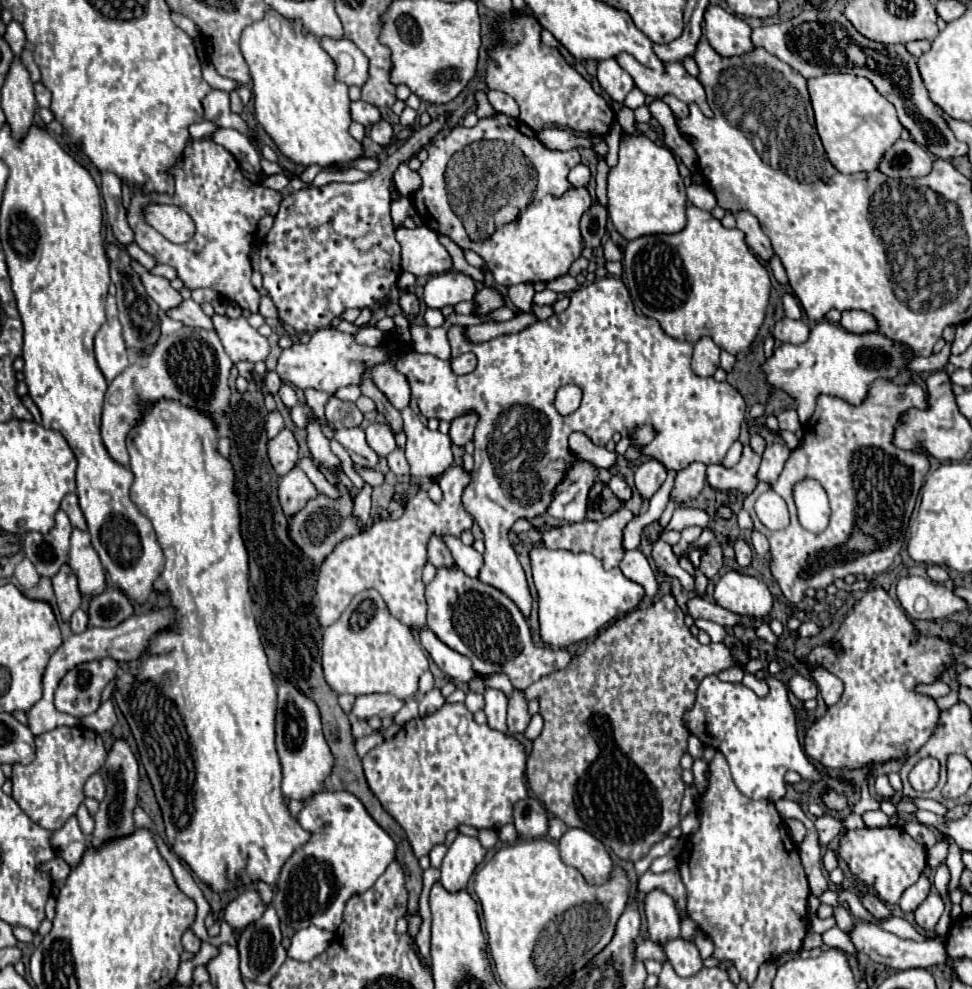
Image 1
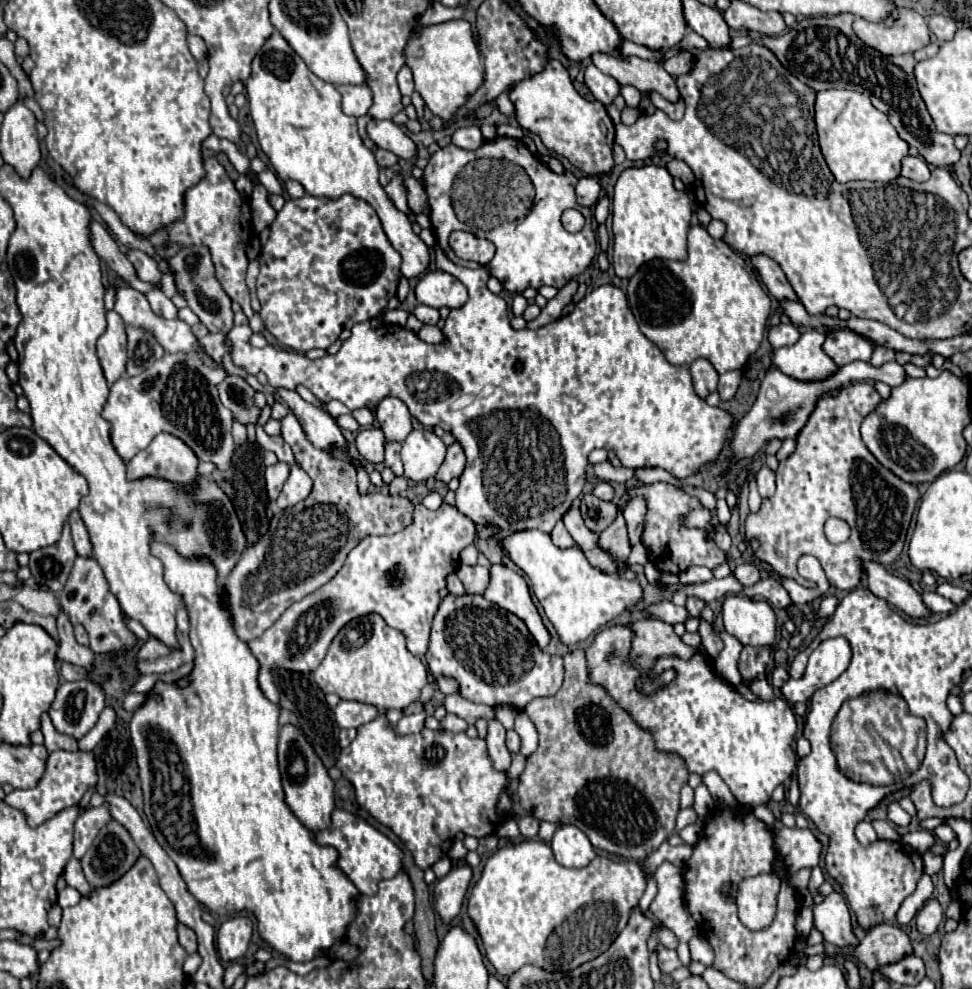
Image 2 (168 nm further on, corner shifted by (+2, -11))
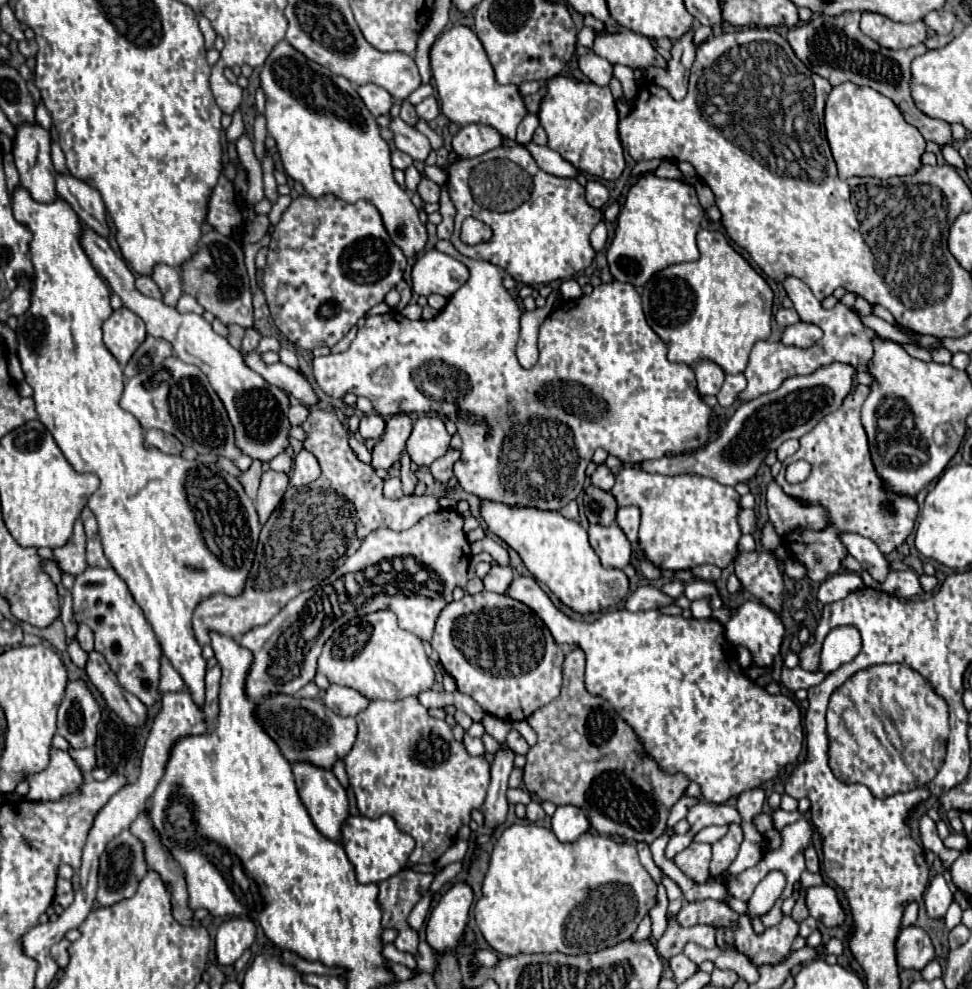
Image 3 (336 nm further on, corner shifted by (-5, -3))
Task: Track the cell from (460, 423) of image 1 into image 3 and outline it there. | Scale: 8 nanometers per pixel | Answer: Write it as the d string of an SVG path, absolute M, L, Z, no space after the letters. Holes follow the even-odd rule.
M449 449L443 457L439 457L437 461L433 461L433 465L431 465L431 475L433 475L433 479L435 479L435 481L441 481L441 483L447 483L447 481L453 477L451 467L453 467L455 459L459 459L459 455L461 455L459 451Z

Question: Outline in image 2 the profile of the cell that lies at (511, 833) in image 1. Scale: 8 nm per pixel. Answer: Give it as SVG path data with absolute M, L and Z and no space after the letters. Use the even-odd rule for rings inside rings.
M508 819L506 823L502 823L502 827L498 829L498 833L496 833L500 839L506 839L506 841L512 841L512 839L516 839L518 835L520 835L520 831L518 831L518 823L514 821L514 819Z

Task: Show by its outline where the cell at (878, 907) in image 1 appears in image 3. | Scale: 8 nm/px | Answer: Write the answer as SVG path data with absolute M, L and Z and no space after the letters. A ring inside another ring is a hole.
M907 927L907 931L899 933L897 941L899 949L899 965L905 969L923 969L929 961L935 959L935 947L929 935L919 927Z

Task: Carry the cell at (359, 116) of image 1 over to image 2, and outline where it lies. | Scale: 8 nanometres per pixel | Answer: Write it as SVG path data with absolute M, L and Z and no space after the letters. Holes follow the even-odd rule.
M372 119L366 125L366 133L378 147L388 149L398 157L404 157L404 159L416 157L416 147L414 147L412 139L398 125L394 125L392 121Z

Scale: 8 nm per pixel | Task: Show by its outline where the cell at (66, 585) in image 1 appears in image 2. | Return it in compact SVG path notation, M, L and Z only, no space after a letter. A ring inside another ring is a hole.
M60 609L60 613L58 613L58 635L60 635L60 647L58 647L60 661L80 665L80 667L92 667L94 653L90 647L82 647L76 643L70 617L64 609Z

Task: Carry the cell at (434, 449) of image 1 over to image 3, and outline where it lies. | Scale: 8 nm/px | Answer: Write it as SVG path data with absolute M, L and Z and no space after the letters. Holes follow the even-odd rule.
M419 417L413 425L413 433L407 441L407 453L411 461L419 467L431 465L435 459L443 457L449 449L451 435L439 417Z

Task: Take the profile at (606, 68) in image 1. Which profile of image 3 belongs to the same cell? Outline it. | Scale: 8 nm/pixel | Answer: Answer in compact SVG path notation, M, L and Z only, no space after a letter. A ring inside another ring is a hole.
M589 51L589 53L579 57L579 69L595 85L609 85L611 77L613 77L613 65L607 59L595 55L593 51Z

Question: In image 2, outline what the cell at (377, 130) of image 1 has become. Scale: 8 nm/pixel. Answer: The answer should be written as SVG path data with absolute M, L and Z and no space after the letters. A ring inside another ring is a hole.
M376 149L374 151L376 155L376 161L380 167L392 167L394 163L398 163L398 157L392 153L392 151L386 151L386 149Z

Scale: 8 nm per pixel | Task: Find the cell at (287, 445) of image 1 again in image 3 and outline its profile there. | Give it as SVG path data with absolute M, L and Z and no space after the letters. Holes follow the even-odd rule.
M267 471L261 477L261 487L259 487L259 497L257 497L257 513L259 513L259 523L265 525L273 509L279 505L283 499L283 493L289 485L289 477L285 473L277 471Z

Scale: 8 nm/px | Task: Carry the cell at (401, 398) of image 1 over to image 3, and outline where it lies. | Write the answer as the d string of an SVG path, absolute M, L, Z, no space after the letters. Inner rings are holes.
M403 413L393 415L387 421L385 433L371 449L371 465L375 469L379 469L379 467L391 469L391 465L401 459L401 453L411 435L411 429L413 429L413 421L407 415L403 415Z

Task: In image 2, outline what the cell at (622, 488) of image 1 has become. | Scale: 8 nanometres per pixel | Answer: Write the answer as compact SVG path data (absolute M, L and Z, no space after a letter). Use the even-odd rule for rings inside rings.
M598 483L592 491L596 497L600 497L602 501L612 501L614 499L614 489L610 483Z

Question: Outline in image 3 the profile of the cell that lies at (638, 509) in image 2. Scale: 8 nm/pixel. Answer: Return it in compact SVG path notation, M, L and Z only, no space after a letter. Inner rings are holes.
M623 507L617 509L617 525L621 527L621 531L627 535L627 539L635 545L637 539L637 531L639 531L639 509L637 507Z

